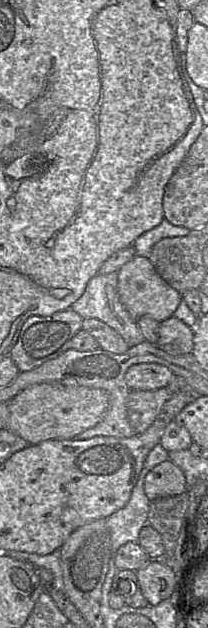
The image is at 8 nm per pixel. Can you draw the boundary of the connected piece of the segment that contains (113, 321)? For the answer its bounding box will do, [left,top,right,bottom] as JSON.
[70,272,145,347]

